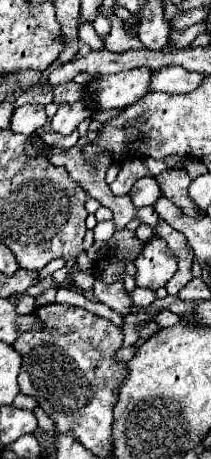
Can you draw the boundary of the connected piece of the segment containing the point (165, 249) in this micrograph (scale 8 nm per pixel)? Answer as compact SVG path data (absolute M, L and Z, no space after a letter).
M152 237L146 241L142 253L134 259L136 287L158 289L164 287L176 273L176 257L164 239Z

